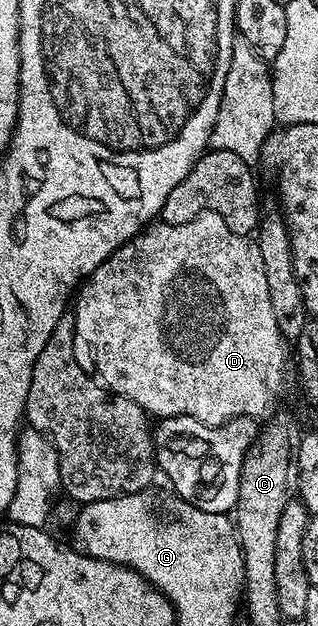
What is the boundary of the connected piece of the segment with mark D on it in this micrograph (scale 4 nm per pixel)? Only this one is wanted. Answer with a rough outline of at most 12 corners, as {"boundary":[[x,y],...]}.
{"boundary":[[147,225],[82,282],[81,344],[158,419],[286,381],[257,240]]}

